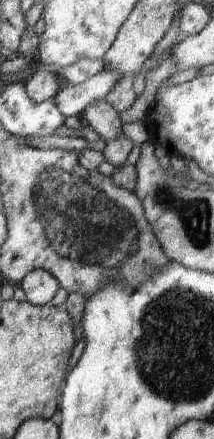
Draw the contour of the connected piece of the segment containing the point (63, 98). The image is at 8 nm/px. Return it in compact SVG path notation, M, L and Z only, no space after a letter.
M102 70L80 84L62 86L52 102L65 117L83 116L86 106L104 100L120 78L114 70Z

